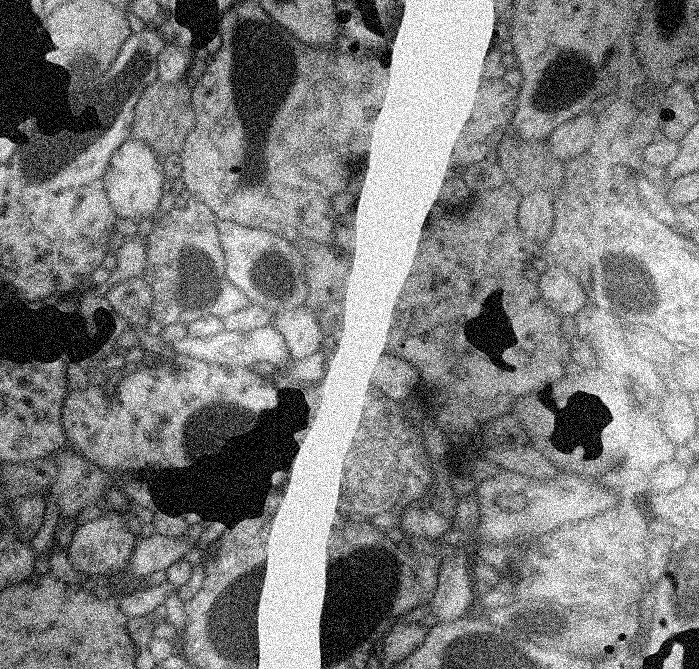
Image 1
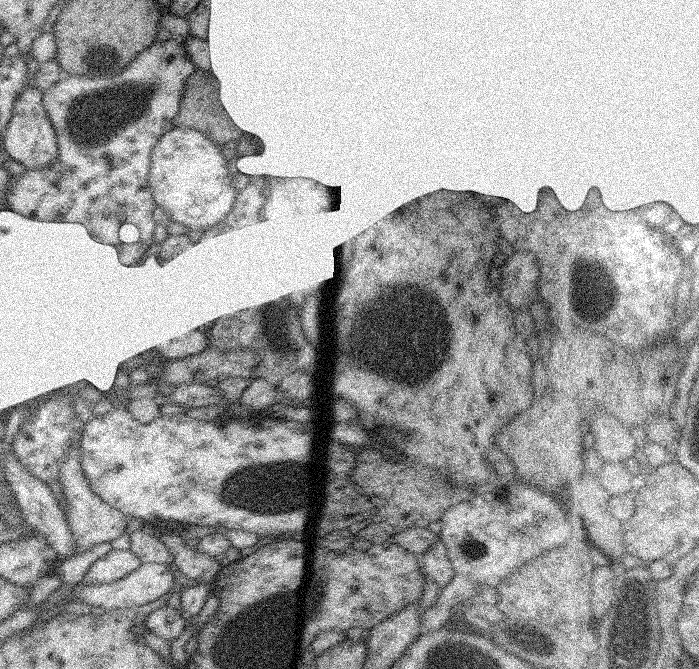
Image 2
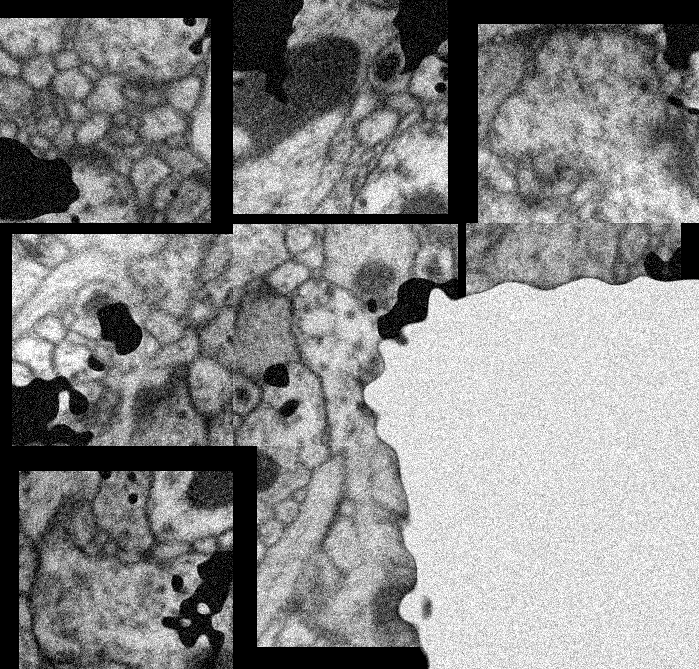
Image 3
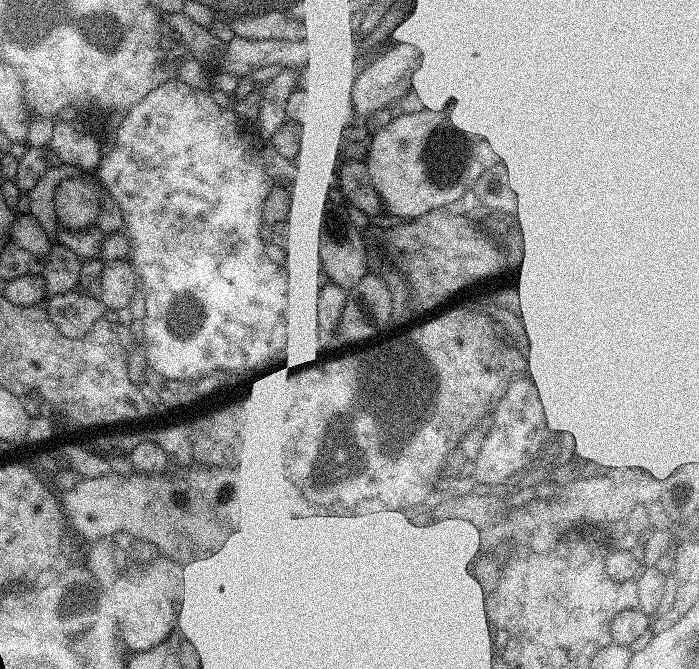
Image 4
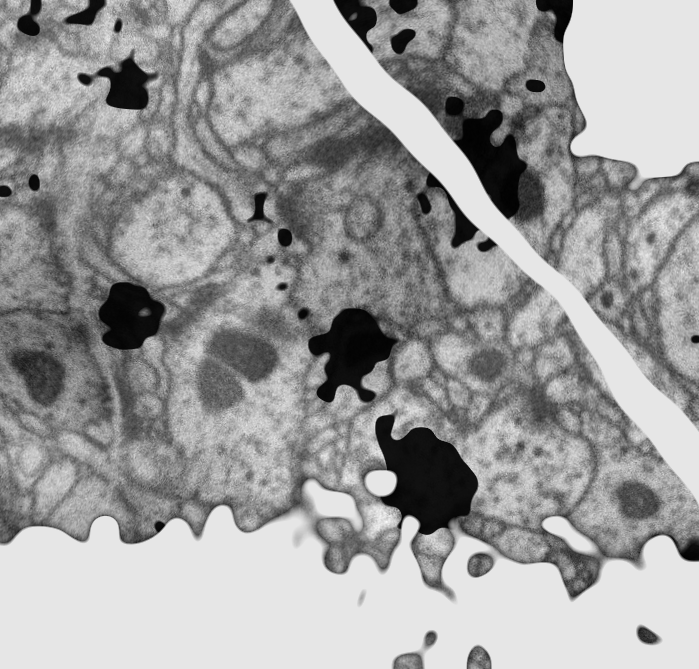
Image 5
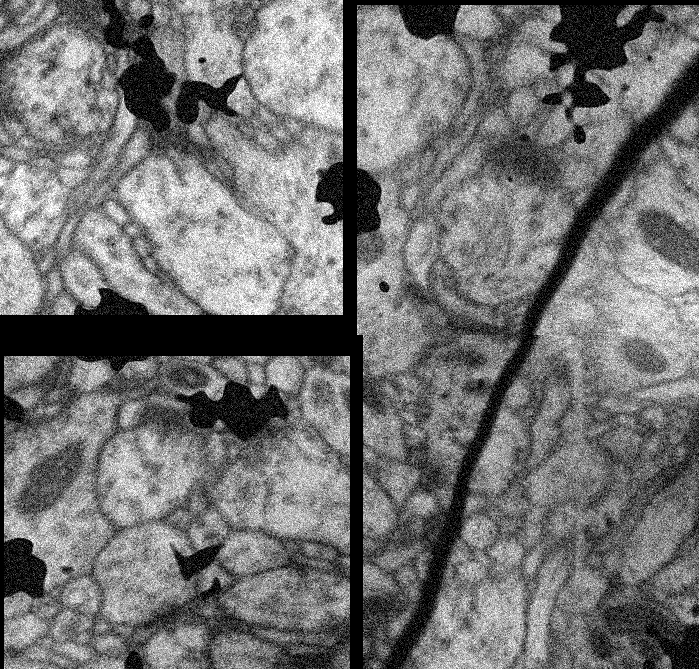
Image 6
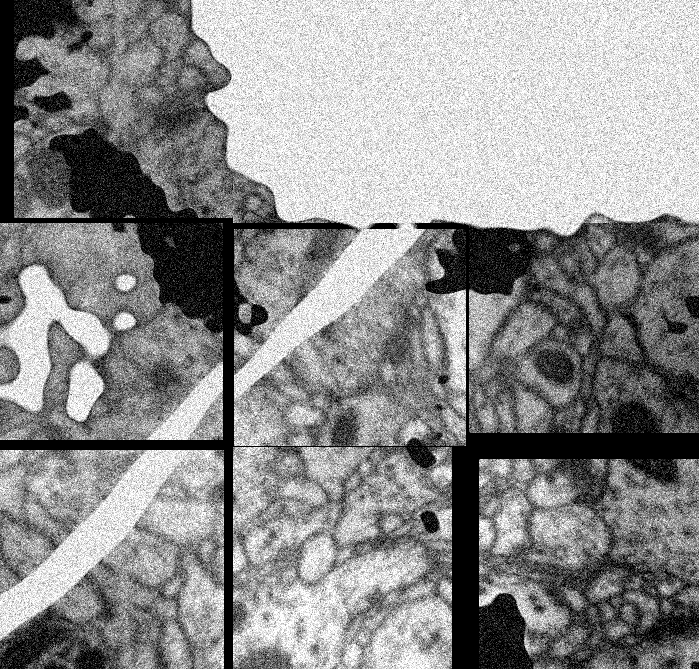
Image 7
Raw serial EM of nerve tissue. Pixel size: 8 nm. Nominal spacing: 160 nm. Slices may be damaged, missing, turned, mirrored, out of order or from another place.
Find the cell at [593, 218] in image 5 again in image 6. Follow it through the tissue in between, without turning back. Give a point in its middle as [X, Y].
[99, 238]

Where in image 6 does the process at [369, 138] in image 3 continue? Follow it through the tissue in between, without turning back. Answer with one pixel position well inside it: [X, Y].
[285, 374]

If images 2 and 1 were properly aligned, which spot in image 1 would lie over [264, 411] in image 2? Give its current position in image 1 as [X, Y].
[207, 353]

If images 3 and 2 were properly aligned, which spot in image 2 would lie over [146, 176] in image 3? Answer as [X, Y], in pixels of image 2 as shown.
[76, 416]

